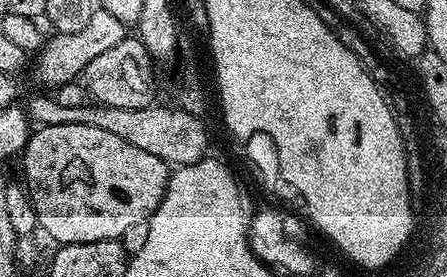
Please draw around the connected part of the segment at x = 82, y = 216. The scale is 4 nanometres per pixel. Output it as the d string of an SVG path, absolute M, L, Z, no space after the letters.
M92 124L38 126L27 140L20 161L22 174L26 177L24 189L34 205L41 233L55 238L58 244L121 239L128 228L147 221L161 204L172 173L160 156L152 156L152 152L128 144L121 136L112 136L112 132L104 132L104 128L92 128Z

